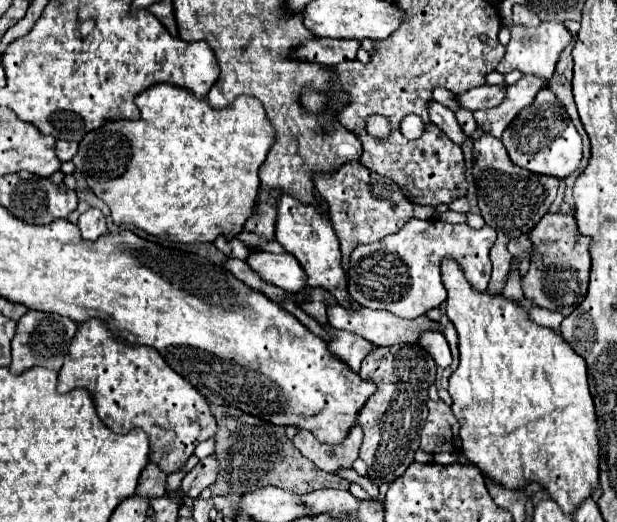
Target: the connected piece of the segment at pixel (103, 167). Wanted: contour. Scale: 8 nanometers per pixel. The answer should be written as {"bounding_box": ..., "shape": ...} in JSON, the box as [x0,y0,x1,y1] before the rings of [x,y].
{"bounding_box":[72,84,276,244],"shape":[[[156,84],[138,94],[134,104],[142,114],[138,122],[114,120],[88,132],[72,160],[76,170],[86,178],[88,188],[108,204],[114,224],[134,224],[152,236],[182,244],[214,242],[218,236],[238,236],[256,204],[260,186],[258,170],[276,140],[276,132],[260,100],[238,96],[230,108],[216,110],[206,98],[198,100],[186,88]]]}

